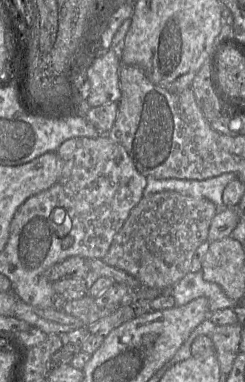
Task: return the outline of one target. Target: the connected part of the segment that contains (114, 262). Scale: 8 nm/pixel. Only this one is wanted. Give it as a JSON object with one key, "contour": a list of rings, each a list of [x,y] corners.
{"contour":[[[162,191],[143,196],[130,211],[102,260],[107,265],[133,275],[143,286],[160,290],[171,288],[190,272],[193,255],[196,249],[208,239],[209,226],[216,213],[215,204],[205,198],[184,196],[174,191]]]}

